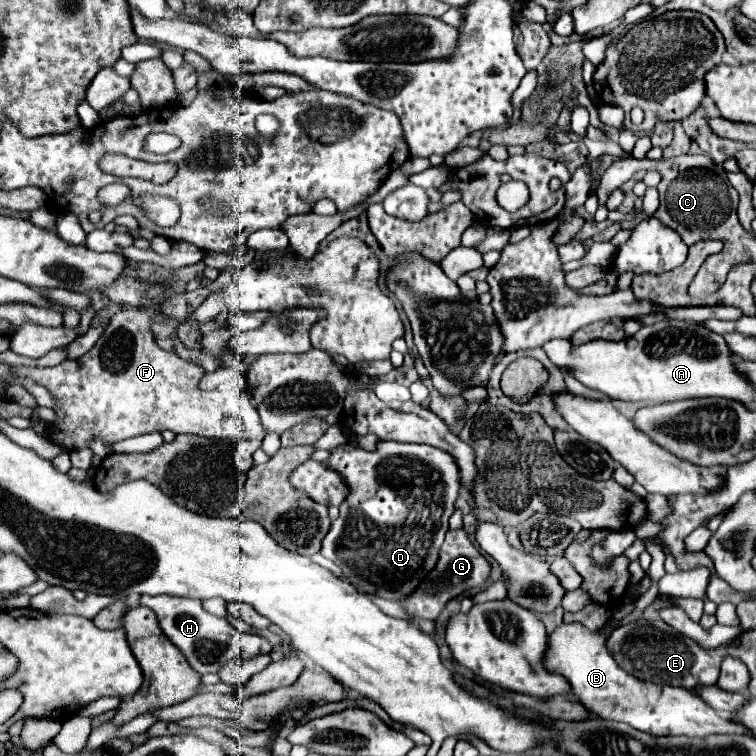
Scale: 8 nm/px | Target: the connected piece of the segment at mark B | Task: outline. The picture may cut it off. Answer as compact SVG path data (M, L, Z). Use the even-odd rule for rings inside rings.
M579 622L561 624L549 632L547 650L541 664L551 674L561 674L571 684L571 694L595 716L627 722L641 732L655 736L709 736L709 734L745 734L737 722L719 718L713 708L699 700L693 692L677 686L659 686L653 682L641 682L627 674L611 656L605 644L603 632L593 632Z

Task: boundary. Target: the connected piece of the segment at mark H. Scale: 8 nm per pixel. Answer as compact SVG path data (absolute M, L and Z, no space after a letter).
M141 596L141 606L147 606L157 614L159 626L165 632L165 636L185 654L191 668L199 674L219 672L225 664L239 656L263 656L273 650L267 638L249 632L239 632L225 618L217 618L205 612L199 600L177 596Z

